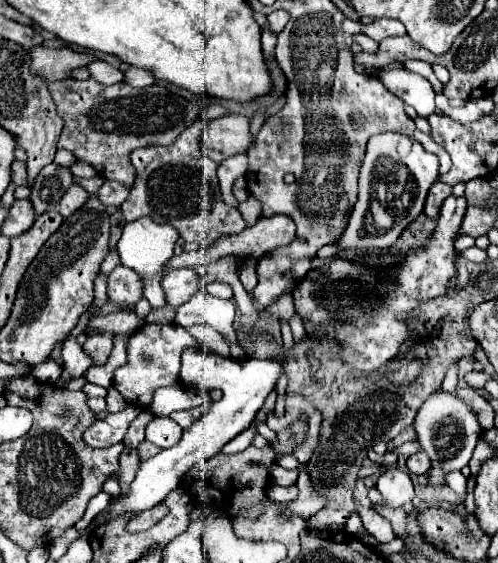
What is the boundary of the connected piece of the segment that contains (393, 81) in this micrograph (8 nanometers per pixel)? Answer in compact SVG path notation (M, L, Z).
M384 68L380 80L390 92L394 92L394 96L410 104L418 112L418 116L428 118L430 114L434 114L434 90L426 78L404 68Z

